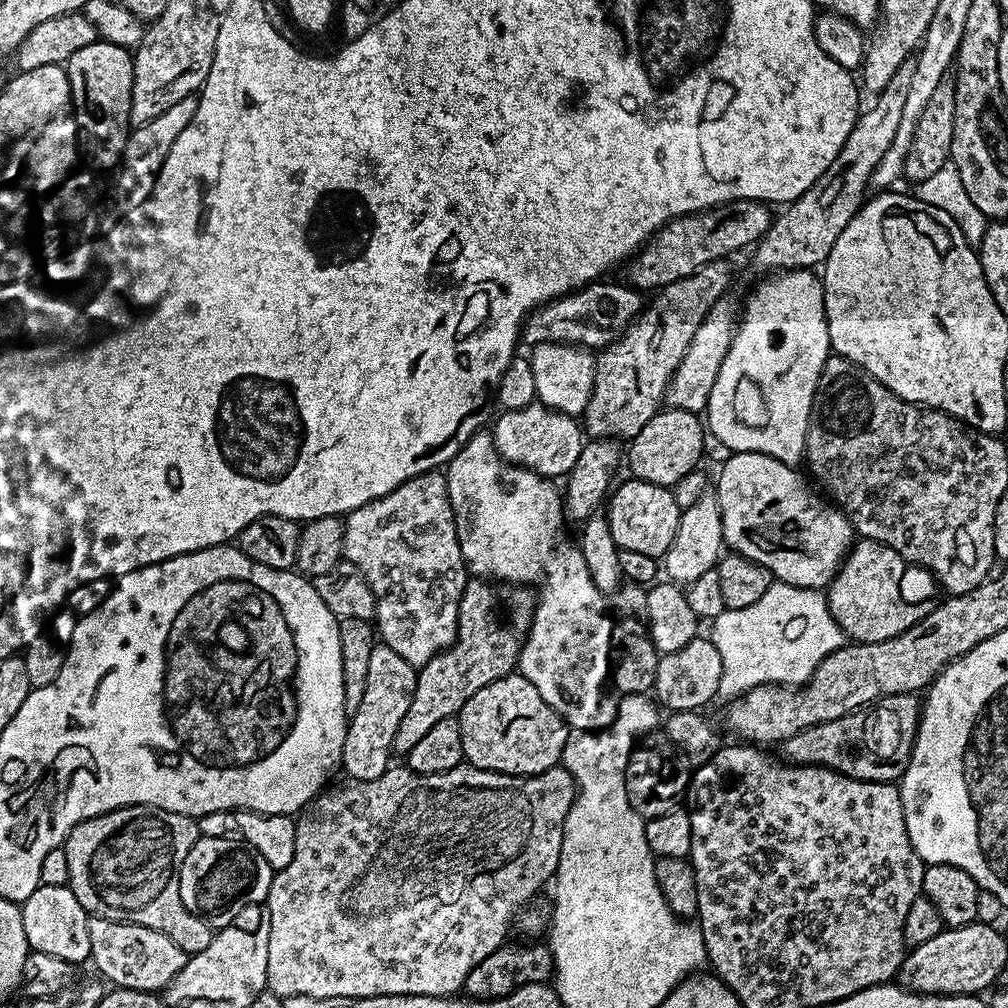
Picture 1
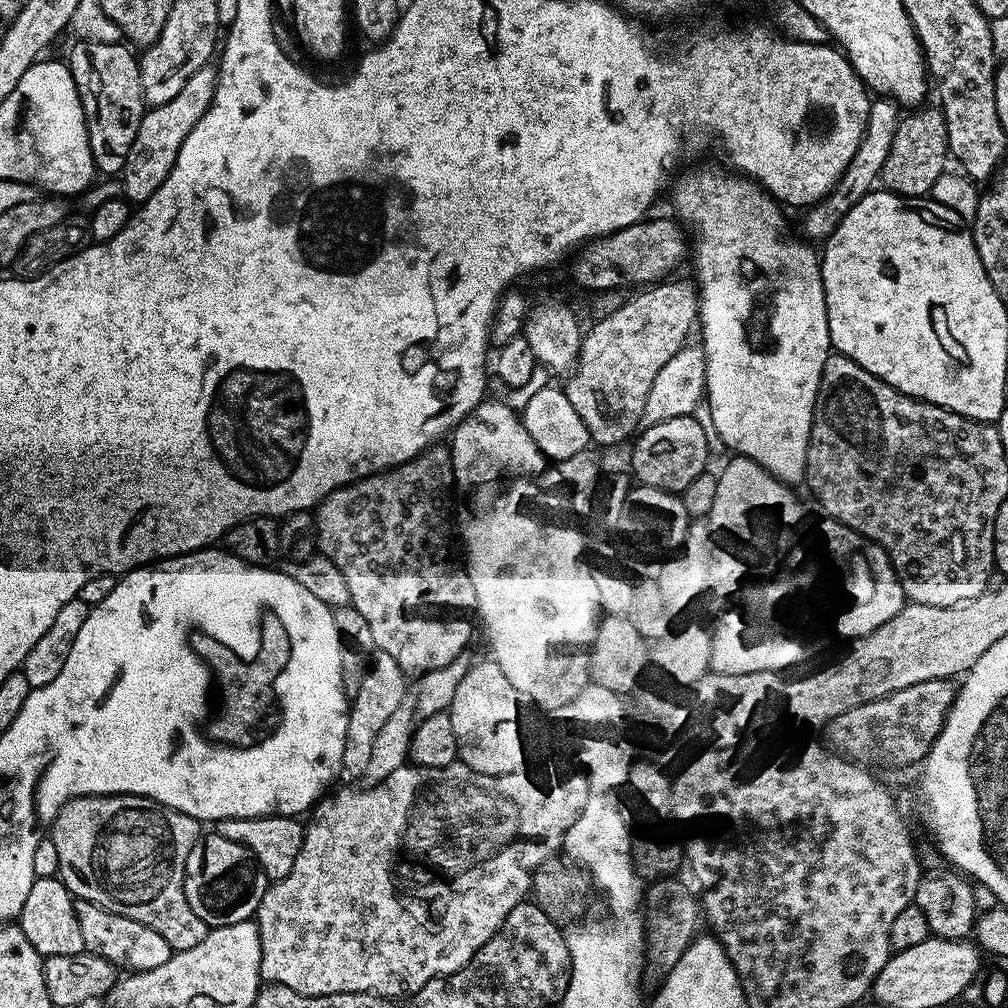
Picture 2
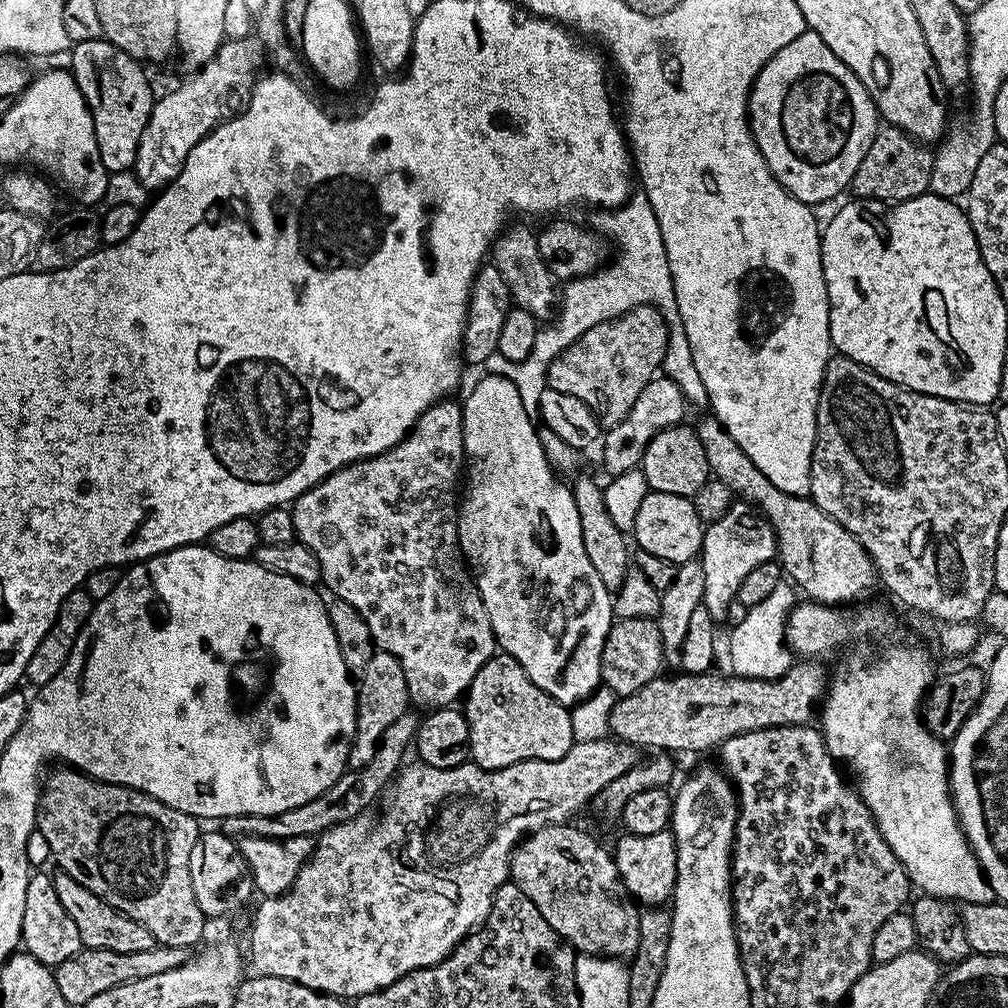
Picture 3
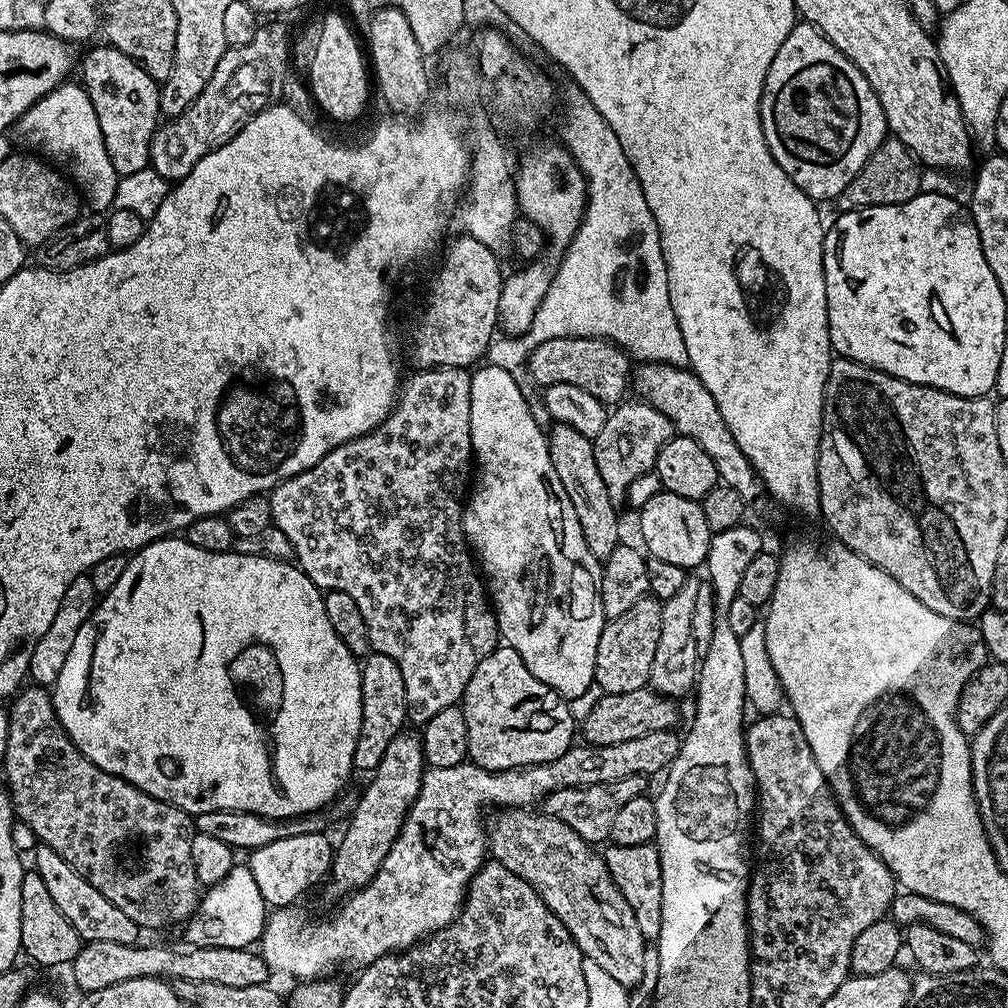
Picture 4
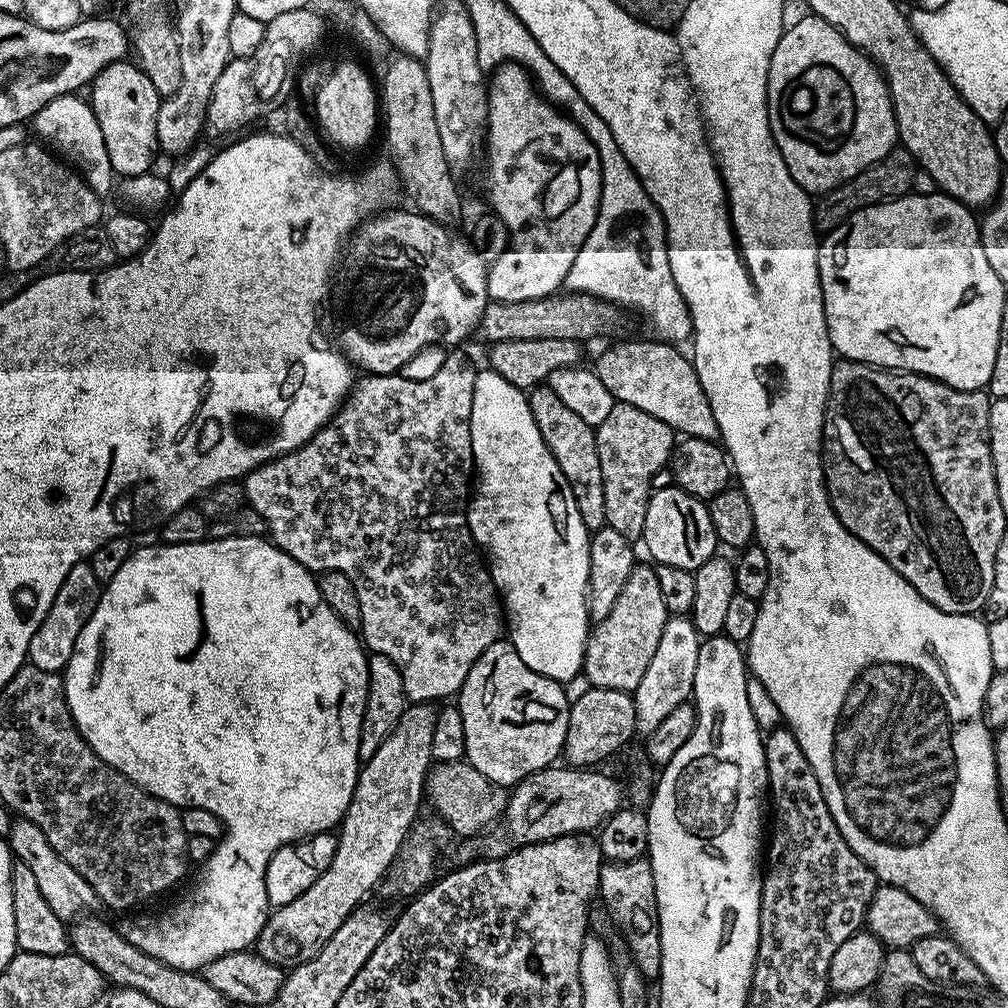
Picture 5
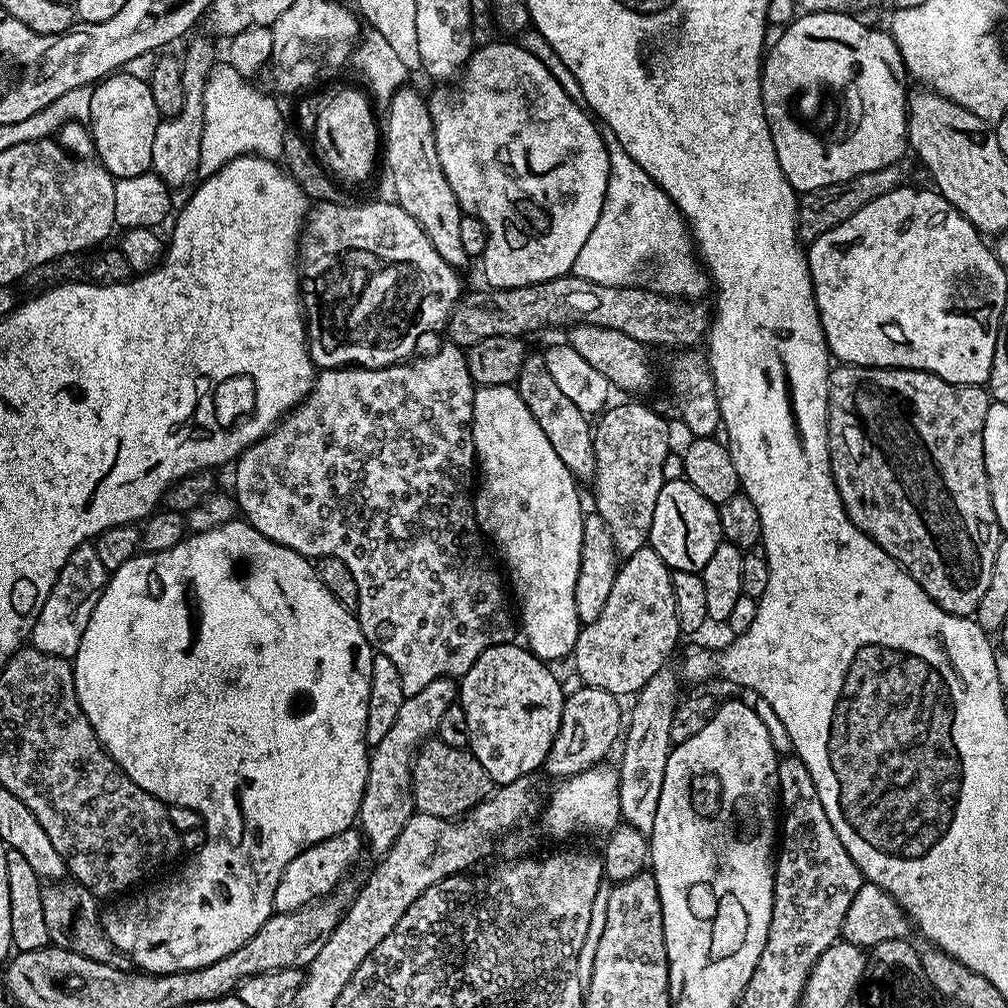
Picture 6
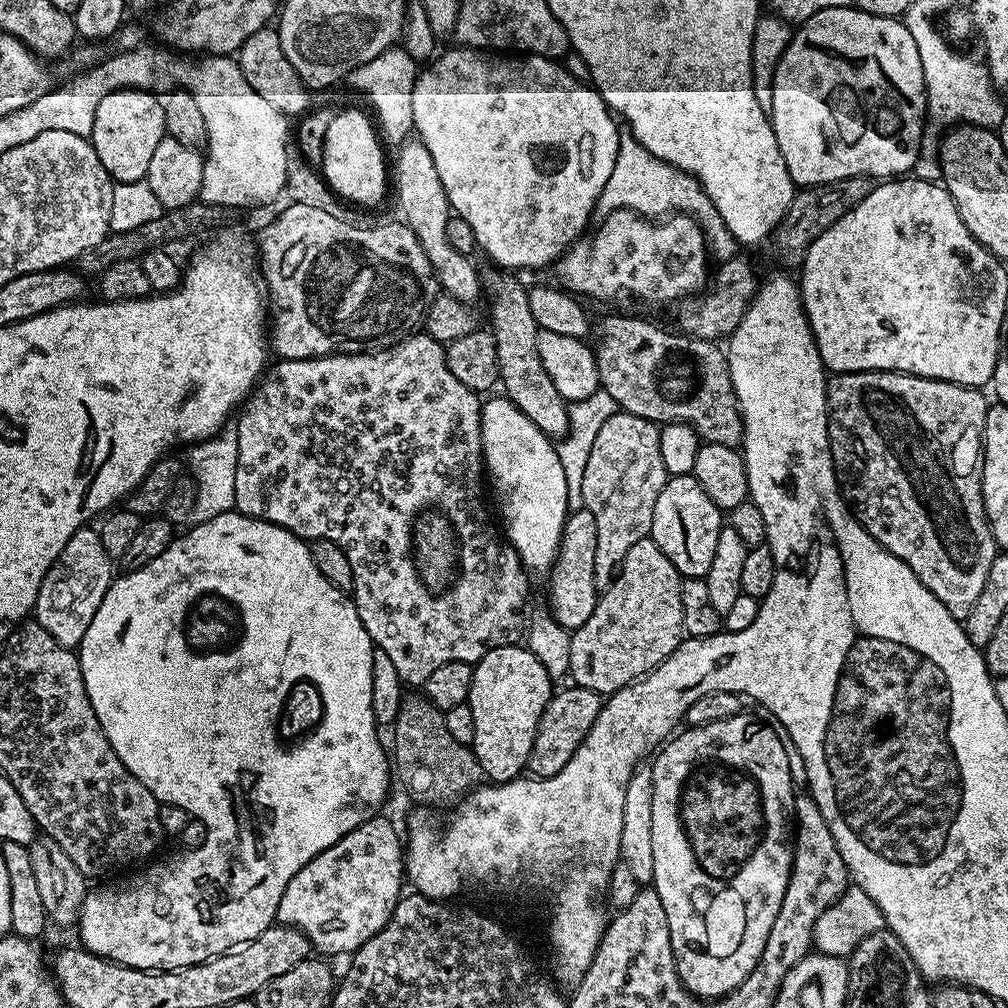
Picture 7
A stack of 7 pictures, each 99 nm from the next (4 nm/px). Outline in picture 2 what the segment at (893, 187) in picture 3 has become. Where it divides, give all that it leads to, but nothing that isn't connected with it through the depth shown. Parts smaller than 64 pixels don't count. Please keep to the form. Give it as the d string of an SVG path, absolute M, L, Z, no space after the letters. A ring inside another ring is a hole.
M920 106L903 117L894 130L894 142L890 142L890 152L880 171L879 183L885 189L899 196L923 196L931 193L939 176L946 172L950 164L946 118L938 106Z

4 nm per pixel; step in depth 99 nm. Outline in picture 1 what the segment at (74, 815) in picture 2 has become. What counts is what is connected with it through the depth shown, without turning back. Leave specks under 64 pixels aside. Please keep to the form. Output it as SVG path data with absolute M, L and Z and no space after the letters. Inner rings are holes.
M143 804L83 820L62 845L70 870L67 887L92 916L146 926L166 934L184 952L201 952L210 946L214 930L190 914L180 897L180 867L200 837L200 825L193 817Z

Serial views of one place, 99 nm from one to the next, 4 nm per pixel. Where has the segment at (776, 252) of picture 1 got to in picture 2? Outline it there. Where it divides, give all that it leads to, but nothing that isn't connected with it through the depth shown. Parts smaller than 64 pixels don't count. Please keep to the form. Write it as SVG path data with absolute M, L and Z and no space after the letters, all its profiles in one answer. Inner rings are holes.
M876 98L869 103L866 130L862 134L862 142L858 146L858 150L850 156L850 166L846 166L842 178L832 187L832 191L803 213L803 216L805 215L805 234L803 233L803 235L809 241L827 241L828 235L835 230L838 222L842 222L842 218L850 210L850 206L854 206L866 193L877 187L880 171L886 162L886 154L890 152L890 142L894 142L894 130L898 130L901 119L902 108L895 100Z

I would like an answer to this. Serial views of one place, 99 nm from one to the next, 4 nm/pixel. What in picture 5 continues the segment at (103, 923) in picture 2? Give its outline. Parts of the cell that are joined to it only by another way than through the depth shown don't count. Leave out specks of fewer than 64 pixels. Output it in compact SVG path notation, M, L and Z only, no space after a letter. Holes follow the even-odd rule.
M23 818L13 819L11 826L12 829L6 839L12 855L19 863L25 864L33 872L50 910L54 910L54 914L58 914L58 918L65 922L75 921L91 913L92 907L97 907L98 901L90 882L86 882L86 878L82 878L82 874L78 874L78 870L74 870L74 866L70 866L66 858L56 853L54 846L46 842L46 834L42 834L42 830L34 826L34 822Z

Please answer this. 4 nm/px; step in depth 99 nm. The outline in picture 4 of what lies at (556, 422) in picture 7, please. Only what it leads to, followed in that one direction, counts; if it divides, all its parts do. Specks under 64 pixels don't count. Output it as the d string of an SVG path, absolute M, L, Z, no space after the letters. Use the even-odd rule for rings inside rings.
M553 423L547 429L548 453L550 462L554 462L554 470L566 490L566 498L570 498L570 506L574 506L574 514L578 514L578 526L582 526L582 538L586 538L586 546L594 558L604 561L622 542L620 536L620 516L617 505L612 504L607 486L602 482L594 460L593 441L586 434L578 434L572 426Z

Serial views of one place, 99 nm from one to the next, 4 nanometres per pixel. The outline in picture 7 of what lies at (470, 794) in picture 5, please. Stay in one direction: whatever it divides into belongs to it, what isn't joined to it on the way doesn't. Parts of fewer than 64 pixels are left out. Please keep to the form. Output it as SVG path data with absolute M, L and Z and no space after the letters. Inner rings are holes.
M423 694L405 695L402 706L398 710L396 723L391 725L392 748L394 753L394 772L400 775L400 780L404 783L404 788L417 800L417 805L428 806L424 804L448 804L459 801L468 795L473 788L481 783L482 773L480 763L471 747L462 742L458 742L450 735L450 730L446 730L446 718L444 712L435 708L428 701L427 696Z

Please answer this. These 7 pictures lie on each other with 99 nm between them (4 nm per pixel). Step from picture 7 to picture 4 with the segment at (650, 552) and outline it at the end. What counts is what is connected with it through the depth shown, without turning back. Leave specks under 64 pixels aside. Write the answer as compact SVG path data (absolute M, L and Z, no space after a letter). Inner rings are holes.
M649 594L643 596L626 614L605 623L596 655L595 682L604 694L630 694L630 690L649 687L650 666L654 666L654 650L658 650L658 634L662 630L661 601Z

